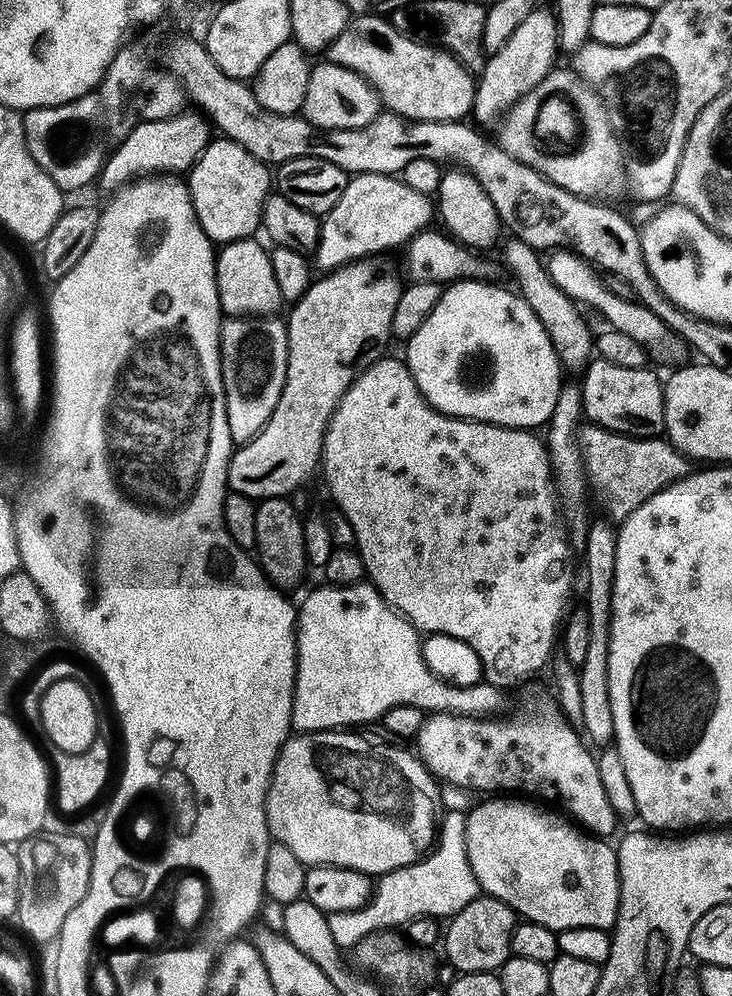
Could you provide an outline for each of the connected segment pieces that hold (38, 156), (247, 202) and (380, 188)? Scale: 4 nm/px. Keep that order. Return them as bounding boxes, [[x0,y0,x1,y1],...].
[[22,95,106,193],[186,139,274,246],[314,173,434,270]]

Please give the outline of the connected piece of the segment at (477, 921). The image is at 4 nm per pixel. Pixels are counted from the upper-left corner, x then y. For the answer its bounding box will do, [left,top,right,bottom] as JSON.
[442,894,518,973]

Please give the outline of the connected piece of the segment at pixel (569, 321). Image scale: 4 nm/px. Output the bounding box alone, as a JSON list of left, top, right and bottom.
[503,235,594,374]

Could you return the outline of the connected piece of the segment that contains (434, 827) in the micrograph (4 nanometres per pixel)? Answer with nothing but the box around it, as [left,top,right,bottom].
[264,730,441,878]

